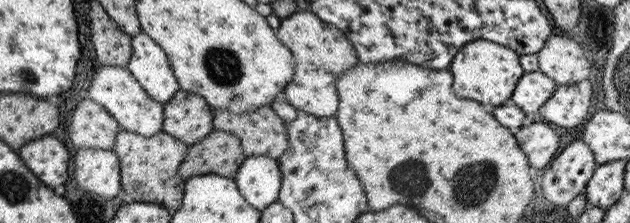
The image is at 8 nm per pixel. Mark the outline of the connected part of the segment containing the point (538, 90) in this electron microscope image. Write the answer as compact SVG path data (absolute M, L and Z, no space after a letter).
M539 70L523 72L513 88L509 102L524 114L537 113L556 88L554 81Z

